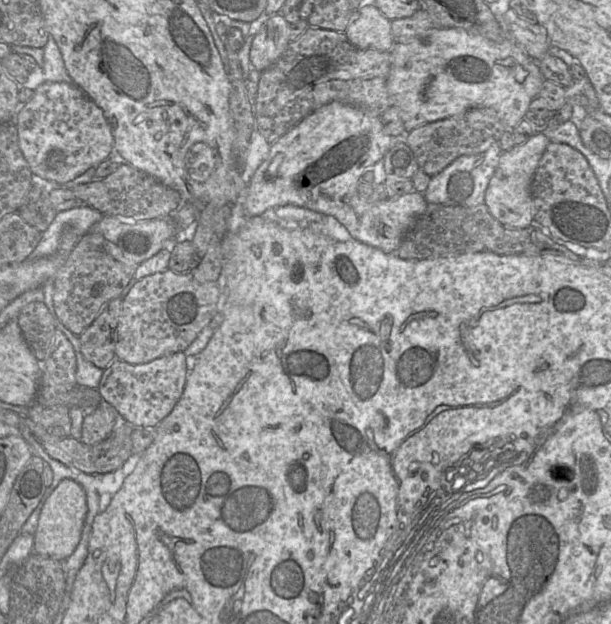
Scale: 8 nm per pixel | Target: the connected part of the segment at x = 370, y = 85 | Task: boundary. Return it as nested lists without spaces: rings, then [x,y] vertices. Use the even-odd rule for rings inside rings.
[[[309,26],[299,38],[289,43],[275,63],[262,72],[254,102],[256,129],[272,145],[306,116],[333,101],[355,105],[380,116],[392,106],[387,90],[390,66],[390,51],[360,49],[349,42],[344,32]]]

